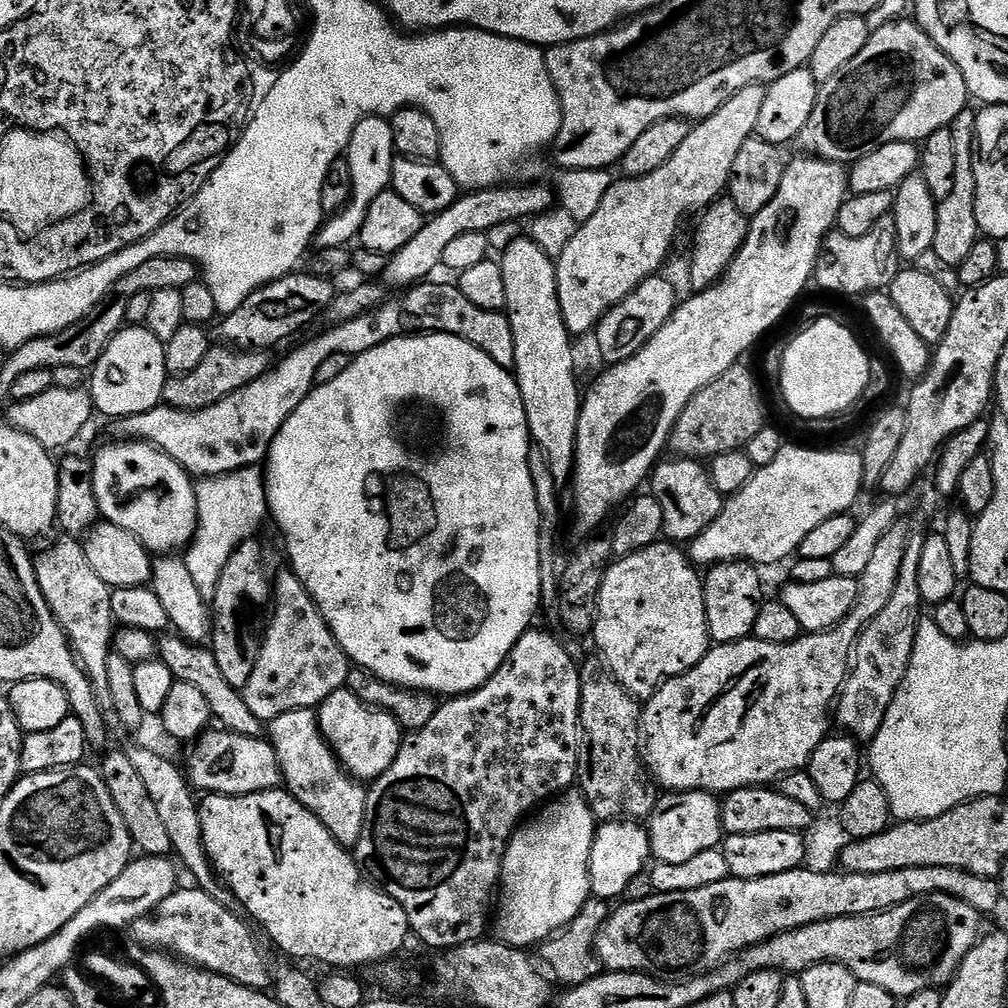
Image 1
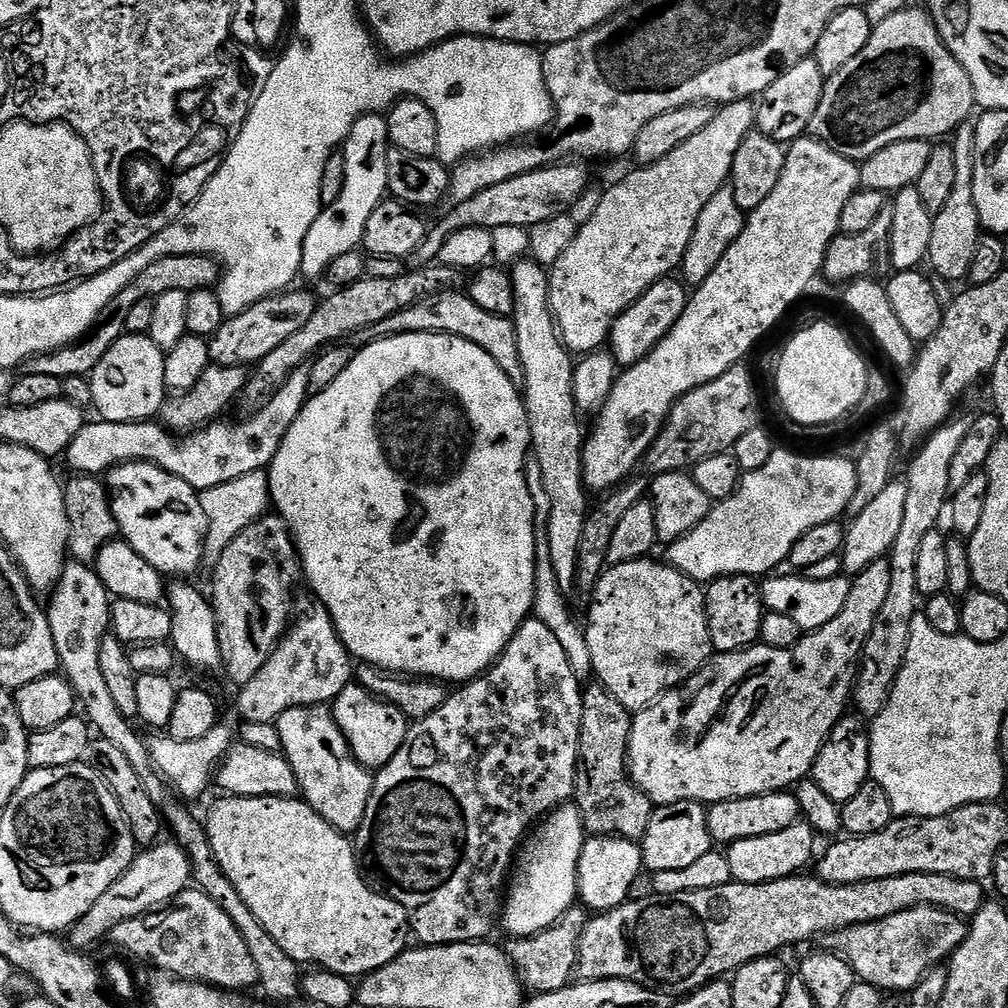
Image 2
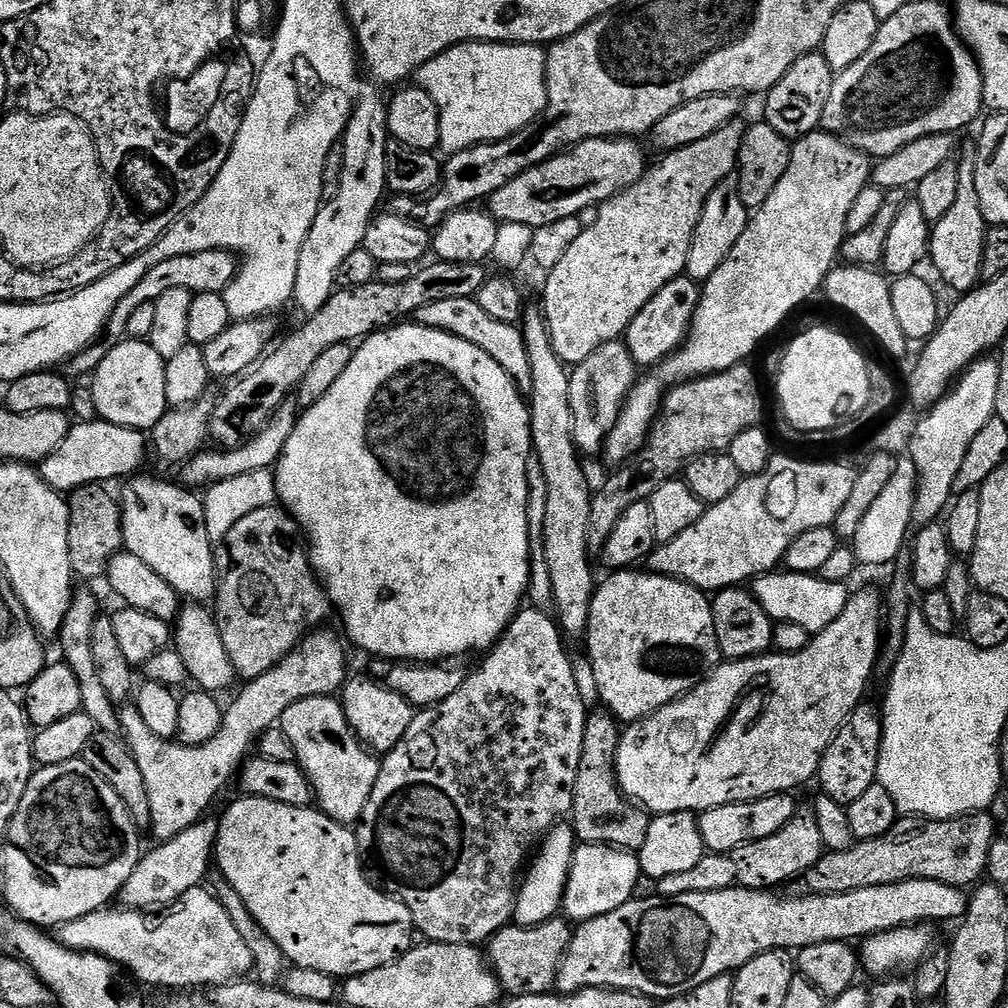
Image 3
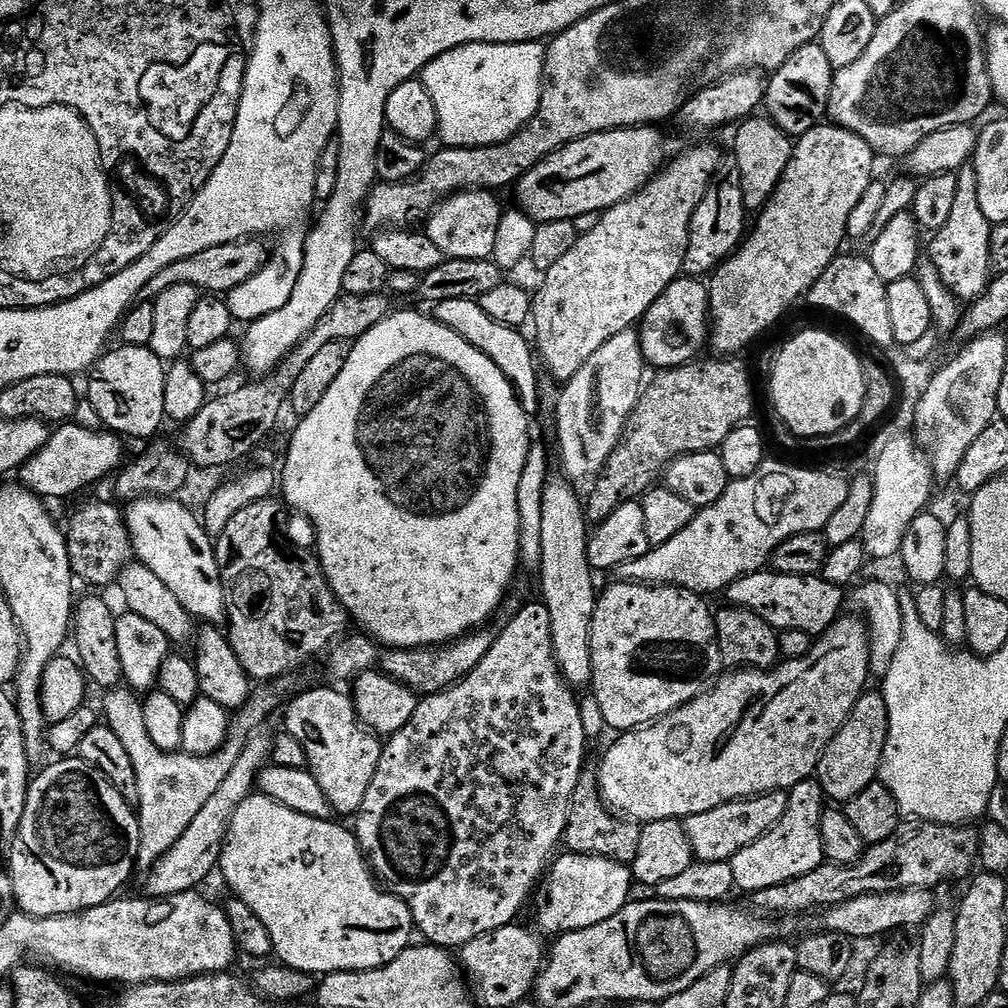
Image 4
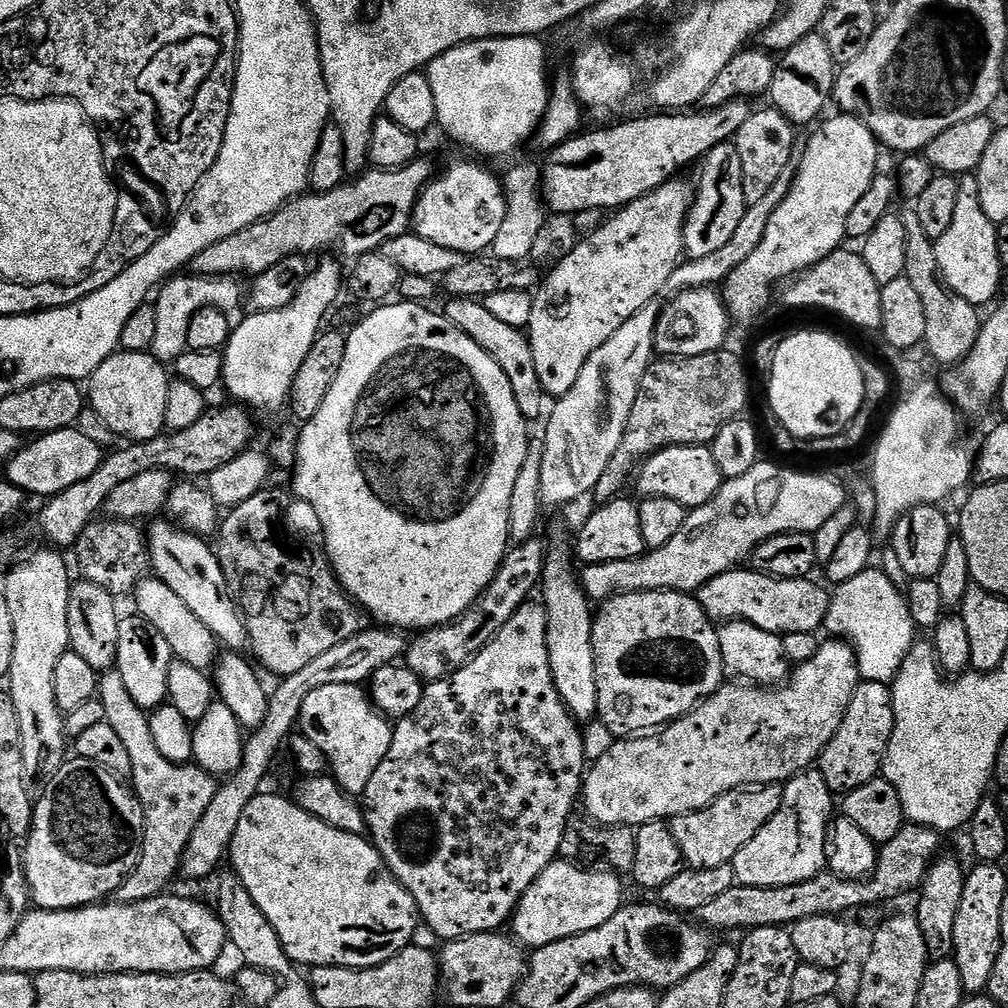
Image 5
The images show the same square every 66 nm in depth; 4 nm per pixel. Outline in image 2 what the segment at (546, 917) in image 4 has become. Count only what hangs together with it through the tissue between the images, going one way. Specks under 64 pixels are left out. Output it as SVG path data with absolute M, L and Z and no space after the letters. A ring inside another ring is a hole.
M589 835L582 846L578 862L576 890L578 900L585 909L593 913L609 912L628 900L628 891L644 868L644 854L641 845L634 840L623 840L621 836Z

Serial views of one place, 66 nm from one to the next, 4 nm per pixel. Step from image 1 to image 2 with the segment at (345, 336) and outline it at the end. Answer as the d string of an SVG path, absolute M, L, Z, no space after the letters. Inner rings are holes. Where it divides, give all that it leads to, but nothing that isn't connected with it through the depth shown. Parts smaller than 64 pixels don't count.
M467 291L430 294L414 302L406 310L398 310L398 314L369 328L363 328L362 331L356 333L354 340L355 343L358 342L357 345L363 346L371 344L373 340L380 340L384 336L401 336L407 332L441 332L447 336L457 336L466 342L474 342L474 346L486 350L486 354L490 354L490 358L498 362L498 370L502 370L502 374L506 374L506 378L510 378L510 382L514 382L516 388L523 389L524 387L524 371L522 358L518 354L518 334L515 322L509 317L490 314L482 310L482 306L478 306L469 298ZM296 368L294 374L285 384L273 391L272 395L255 409L256 412L249 420L228 420L220 418L203 428L197 428L184 435L173 434L159 422L152 420L139 420L138 422L110 422L97 419L96 424L85 423L79 434L70 442L66 453L66 461L72 467L71 471L85 476L100 476L107 473L109 468L115 468L118 464L131 464L134 460L144 460L148 464L157 464L162 470L182 478L191 488L202 493L212 487L222 486L223 483L233 482L243 475L252 474L254 471L265 471L271 465L272 459L278 454L290 426L298 418L298 414L308 403L310 393L308 390L308 368Z

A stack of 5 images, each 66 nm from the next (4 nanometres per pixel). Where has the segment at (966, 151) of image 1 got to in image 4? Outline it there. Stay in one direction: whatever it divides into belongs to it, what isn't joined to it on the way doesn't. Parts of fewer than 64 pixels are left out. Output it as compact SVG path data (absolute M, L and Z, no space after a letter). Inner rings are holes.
M971 162L963 164L956 177L958 191L954 197L954 207L946 226L931 237L930 259L942 282L957 300L971 302L988 289L988 282L994 275L990 266L990 230L993 224L986 214L982 214L982 206L978 203L978 174Z

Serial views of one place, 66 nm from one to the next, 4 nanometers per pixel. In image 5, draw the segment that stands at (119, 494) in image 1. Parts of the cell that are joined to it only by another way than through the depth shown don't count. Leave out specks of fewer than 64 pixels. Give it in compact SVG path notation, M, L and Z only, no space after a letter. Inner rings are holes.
M157 519L153 524L156 525L152 529L147 529L146 539L150 568L155 579L166 582L166 586L170 586L170 590L174 590L174 594L186 602L187 608L206 625L206 630L210 630L210 634L214 634L225 649L243 653L249 647L248 631L232 598L232 591L228 589L226 574L213 545L208 545L205 537L186 532L167 519Z

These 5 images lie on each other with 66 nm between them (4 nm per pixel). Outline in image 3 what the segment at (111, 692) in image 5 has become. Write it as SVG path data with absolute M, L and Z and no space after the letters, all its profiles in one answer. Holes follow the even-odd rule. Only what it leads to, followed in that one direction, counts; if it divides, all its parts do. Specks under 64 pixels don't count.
M324 630L309 631L296 648L290 650L273 668L247 681L243 685L244 689L233 698L232 705L223 709L224 717L218 734L214 734L214 738L205 744L190 746L175 739L163 740L154 734L154 730L146 727L135 703L125 703L119 709L119 735L134 754L138 770L142 770L146 794L150 796L150 832L157 836L157 841L174 838L182 834L182 830L205 819L207 812L204 811L231 780L233 783L260 735L266 729L279 725L280 715L294 706L294 702L302 702L302 698L314 696L331 696L343 688L350 669L344 658L344 648L340 645L341 637L336 637L332 632L320 631Z

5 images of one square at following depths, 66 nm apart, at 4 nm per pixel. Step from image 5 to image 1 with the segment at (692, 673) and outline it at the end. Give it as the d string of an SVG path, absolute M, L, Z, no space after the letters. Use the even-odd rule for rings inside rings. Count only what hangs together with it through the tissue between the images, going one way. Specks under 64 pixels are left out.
M672 542L646 546L609 564L608 573L602 578L602 590L596 603L596 621L590 636L596 639L599 659L612 679L637 698L652 696L664 681L686 674L698 666L710 647L701 573L696 573L699 572L697 565L676 548L679 547Z

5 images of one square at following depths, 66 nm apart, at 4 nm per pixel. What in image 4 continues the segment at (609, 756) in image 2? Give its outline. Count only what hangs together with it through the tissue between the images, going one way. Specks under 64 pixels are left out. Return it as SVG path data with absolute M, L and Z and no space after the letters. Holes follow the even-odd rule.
M585 770L580 773L578 786L574 786L574 794L568 807L568 821L563 838L567 851L583 856L601 856L620 864L631 865L638 854L640 829L639 823L610 811L600 796L600 781L595 771Z

